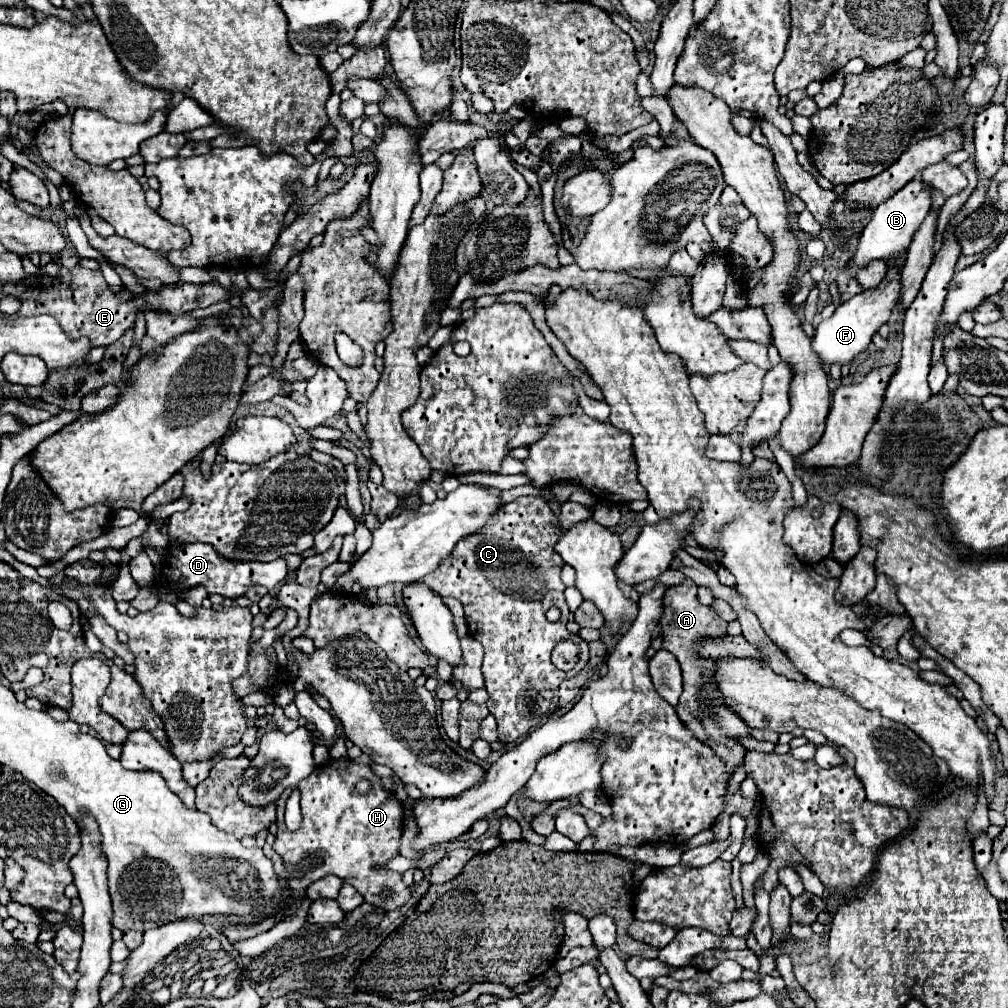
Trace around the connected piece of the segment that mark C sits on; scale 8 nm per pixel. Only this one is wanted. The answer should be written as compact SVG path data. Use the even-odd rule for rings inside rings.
M521 496L501 506L481 532L459 540L437 570L423 580L437 594L457 598L463 604L469 634L485 648L481 670L489 692L487 708L497 720L503 744L515 742L549 720L559 706L559 684L581 672L589 660L587 642L573 640L573 634L565 628L569 614L561 582L565 562L553 550L563 530L555 524L557 516L545 500ZM551 606L561 610L559 622L545 618ZM561 640L573 640L581 648L581 658L571 672L561 672L551 664L551 650Z

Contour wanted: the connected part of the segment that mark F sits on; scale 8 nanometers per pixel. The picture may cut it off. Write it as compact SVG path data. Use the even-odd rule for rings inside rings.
M895 258L893 264L889 264L889 276L885 276L885 280L881 280L877 288L863 290L851 300L839 304L835 314L817 326L815 336L813 336L813 350L819 354L821 362L823 364L833 364L833 362L847 364L853 358L857 358L871 344L871 336L885 322L889 322L899 296L901 296L901 274L897 270L897 258Z

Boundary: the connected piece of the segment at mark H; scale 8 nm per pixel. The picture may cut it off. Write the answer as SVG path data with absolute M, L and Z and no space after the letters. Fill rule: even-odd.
M341 758L315 768L305 780L301 780L301 784L297 784L297 788L301 790L301 826L291 832L283 822L285 802L291 794L291 788L287 788L277 800L279 830L273 844L275 852L283 858L285 870L289 874L285 880L291 898L297 900L305 896L305 890L315 880L333 874L353 884L365 902L373 906L383 906L385 910L403 906L411 898L411 890L403 884L401 874L379 868L397 856L399 838L403 832L403 806L395 794L389 794L381 786L379 776L375 776L365 764ZM359 780L371 782L371 790L367 794L359 794L355 790L355 784ZM383 888L389 888L389 894L383 894Z

